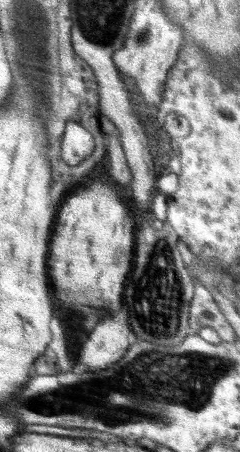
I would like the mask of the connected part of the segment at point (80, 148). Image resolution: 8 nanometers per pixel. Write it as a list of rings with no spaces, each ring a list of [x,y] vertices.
[[[68,122],[63,137],[64,161],[71,166],[85,163],[94,149],[94,137],[83,126]]]

